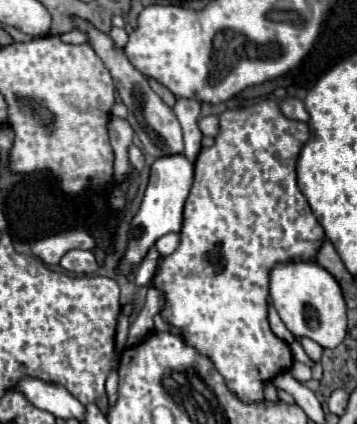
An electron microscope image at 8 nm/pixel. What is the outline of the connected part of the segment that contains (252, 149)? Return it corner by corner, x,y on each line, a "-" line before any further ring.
266,98
258,104
252,104
248,108
234,108
234,110
224,110
220,114
220,132
218,136
214,138
214,146
210,148
202,148
196,162
194,162
194,184
192,184
192,190
190,190
190,196
188,196
188,202
184,206
184,226
182,226
182,232
180,232
180,246
176,248
174,254
162,258
154,278
152,278
152,284
162,288
162,292
166,294
168,298
168,304
166,308
162,310
162,316
176,328
180,328
184,332
184,340
194,346
196,350
200,350
202,354
206,354
214,366
218,368
218,372
224,376
226,380
226,386
238,394
242,400
246,402
254,402
254,400
262,400
264,394
262,394
262,384
274,376
278,376
280,372
286,372
290,366
292,366
292,352
288,348
286,342
282,342
280,338
276,338
268,326
268,282
270,282
270,270
276,266
276,264
282,264
282,262
314,262
318,250
322,248
322,242
324,242
324,230
322,226
318,224
316,216
312,214
310,206
308,206
308,200
304,198
304,194
298,190
296,186
296,160
298,160
298,154
302,150
302,144
306,142
308,138
308,126
302,124
302,122
296,122
296,120
290,120
282,114
278,102

